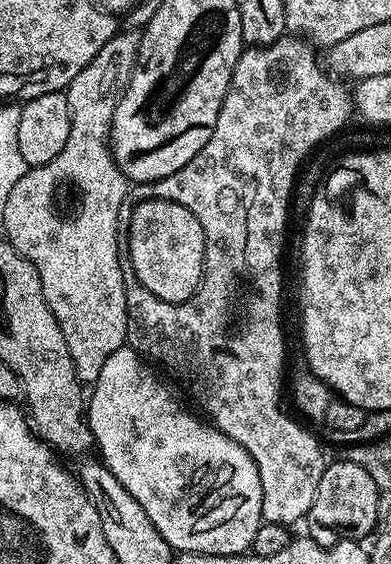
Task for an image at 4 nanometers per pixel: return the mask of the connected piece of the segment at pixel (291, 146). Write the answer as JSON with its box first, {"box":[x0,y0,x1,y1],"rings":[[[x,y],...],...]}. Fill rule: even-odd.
{"box":[117,36,354,528],"rings":[[[283,36],[279,40],[275,40],[270,46],[249,46],[242,49],[239,60],[235,64],[235,72],[231,76],[229,91],[219,108],[219,116],[215,128],[211,132],[211,140],[207,140],[207,144],[203,144],[201,151],[195,156],[191,156],[191,160],[187,160],[187,164],[183,164],[183,168],[179,168],[179,172],[175,172],[158,182],[143,182],[134,185],[128,190],[125,193],[123,204],[119,208],[119,220],[117,221],[117,255],[121,258],[123,284],[127,292],[127,312],[129,313],[129,323],[127,324],[128,345],[132,346],[138,354],[146,359],[152,360],[154,363],[162,362],[167,369],[174,370],[179,377],[186,378],[190,382],[189,390],[193,393],[194,400],[206,410],[204,413],[211,419],[212,425],[225,433],[231,440],[235,440],[235,444],[242,446],[255,464],[255,468],[259,472],[261,491],[263,492],[262,519],[271,524],[288,528],[293,526],[292,522],[297,522],[300,518],[301,521],[308,519],[311,504],[315,504],[315,492],[319,488],[319,479],[322,478],[327,465],[327,457],[325,458],[324,452],[321,451],[316,436],[312,434],[314,431],[308,425],[298,421],[292,413],[289,415],[281,411],[283,379],[287,374],[287,365],[285,366],[285,330],[281,327],[281,249],[285,246],[285,225],[289,222],[289,197],[293,194],[293,185],[297,182],[297,173],[300,172],[305,157],[320,142],[327,141],[336,130],[343,129],[349,122],[349,114],[351,118],[351,113],[354,111],[353,100],[347,86],[345,90],[344,84],[346,83],[330,76],[323,69],[323,66],[323,71],[321,71],[321,66],[317,63],[316,53],[318,54],[318,51],[300,36]],[[148,198],[158,198],[161,202],[174,202],[175,205],[182,206],[197,221],[197,226],[201,229],[202,236],[205,237],[197,282],[195,282],[193,290],[189,294],[185,294],[185,298],[181,298],[181,300],[167,300],[165,296],[159,296],[157,292],[153,292],[153,289],[145,288],[143,280],[135,277],[135,258],[127,257],[131,252],[131,244],[133,243],[128,229],[129,213],[132,211],[146,211],[147,204],[145,204],[145,201]]]}

